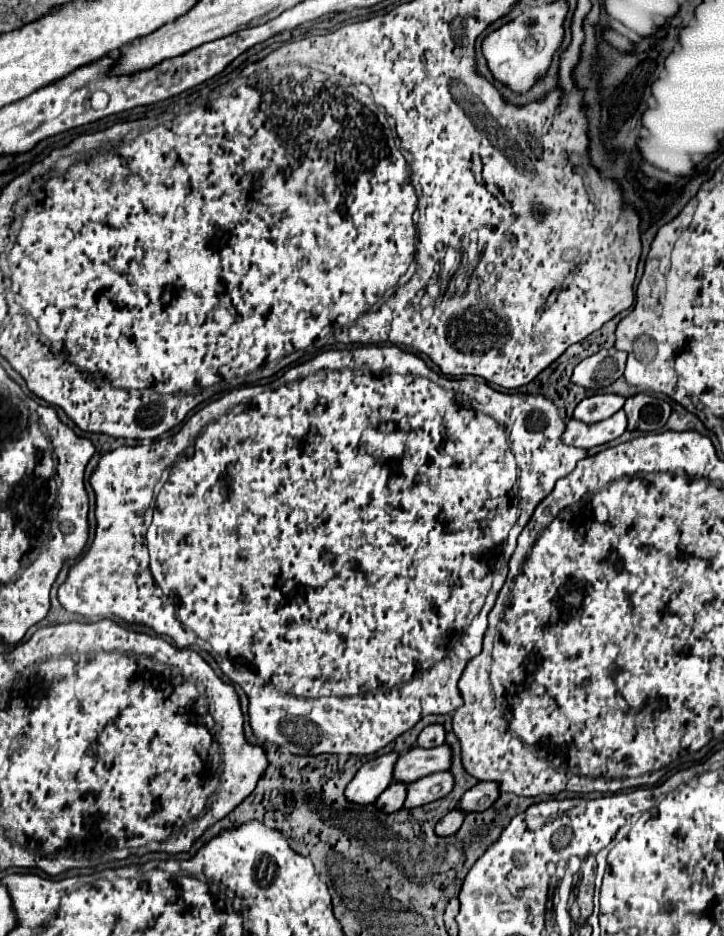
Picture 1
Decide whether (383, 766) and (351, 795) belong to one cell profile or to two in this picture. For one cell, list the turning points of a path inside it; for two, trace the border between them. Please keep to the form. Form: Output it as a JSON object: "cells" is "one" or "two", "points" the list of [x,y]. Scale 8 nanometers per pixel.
{"cells":"one","points":[[352,788]]}

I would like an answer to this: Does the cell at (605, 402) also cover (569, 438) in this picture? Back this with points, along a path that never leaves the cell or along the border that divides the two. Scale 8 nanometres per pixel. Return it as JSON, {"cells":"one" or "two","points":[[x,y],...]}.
{"cells":"two","points":[[573,418],[584,423],[599,423],[604,421],[604,419],[609,419],[614,413],[622,409]]}

